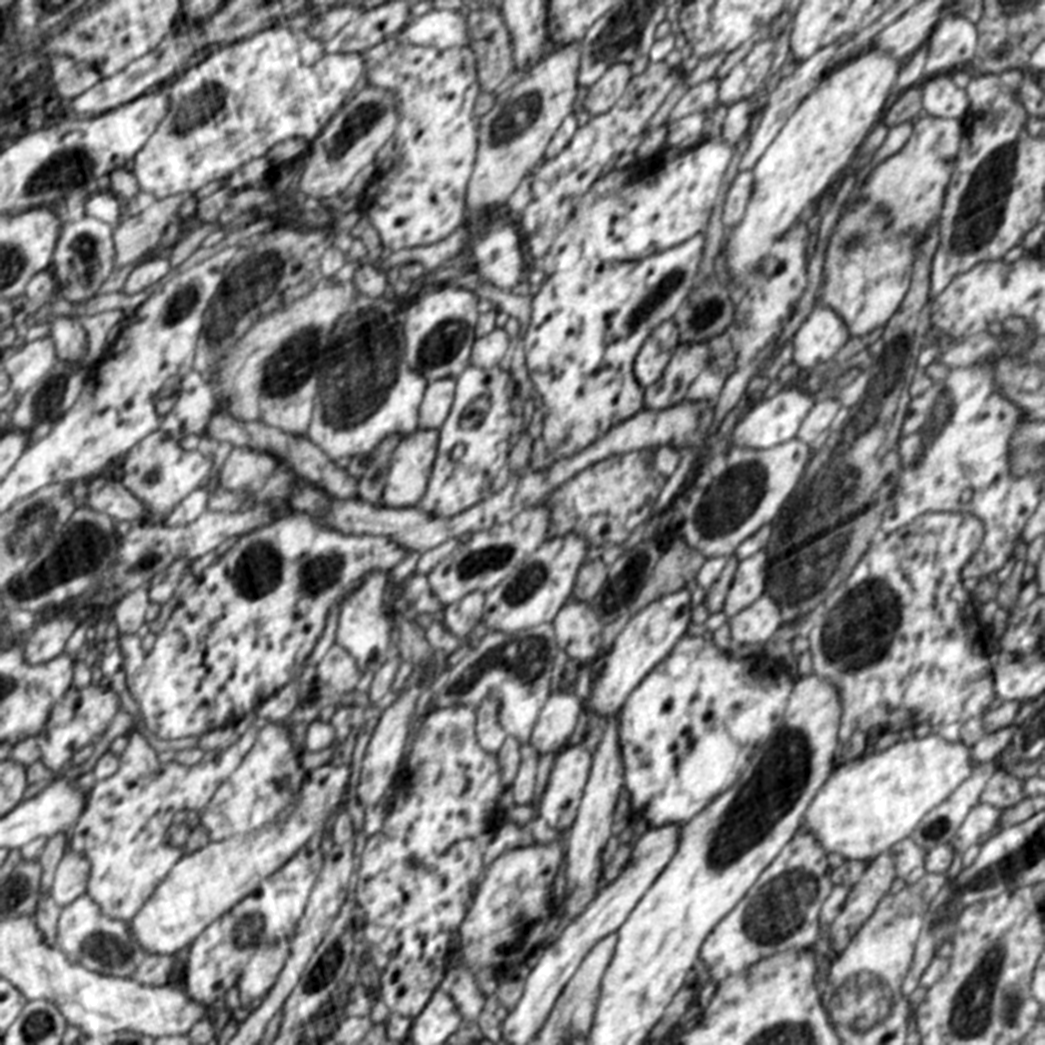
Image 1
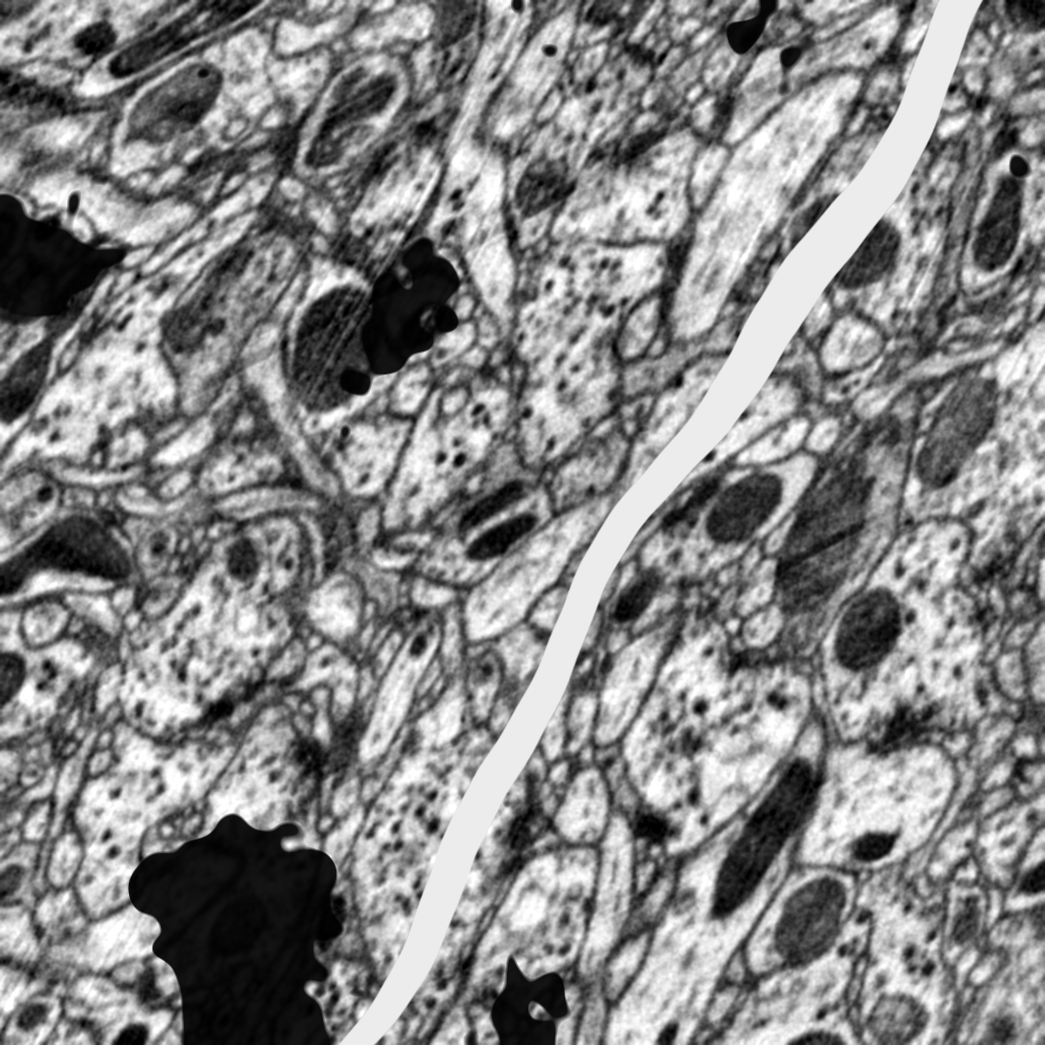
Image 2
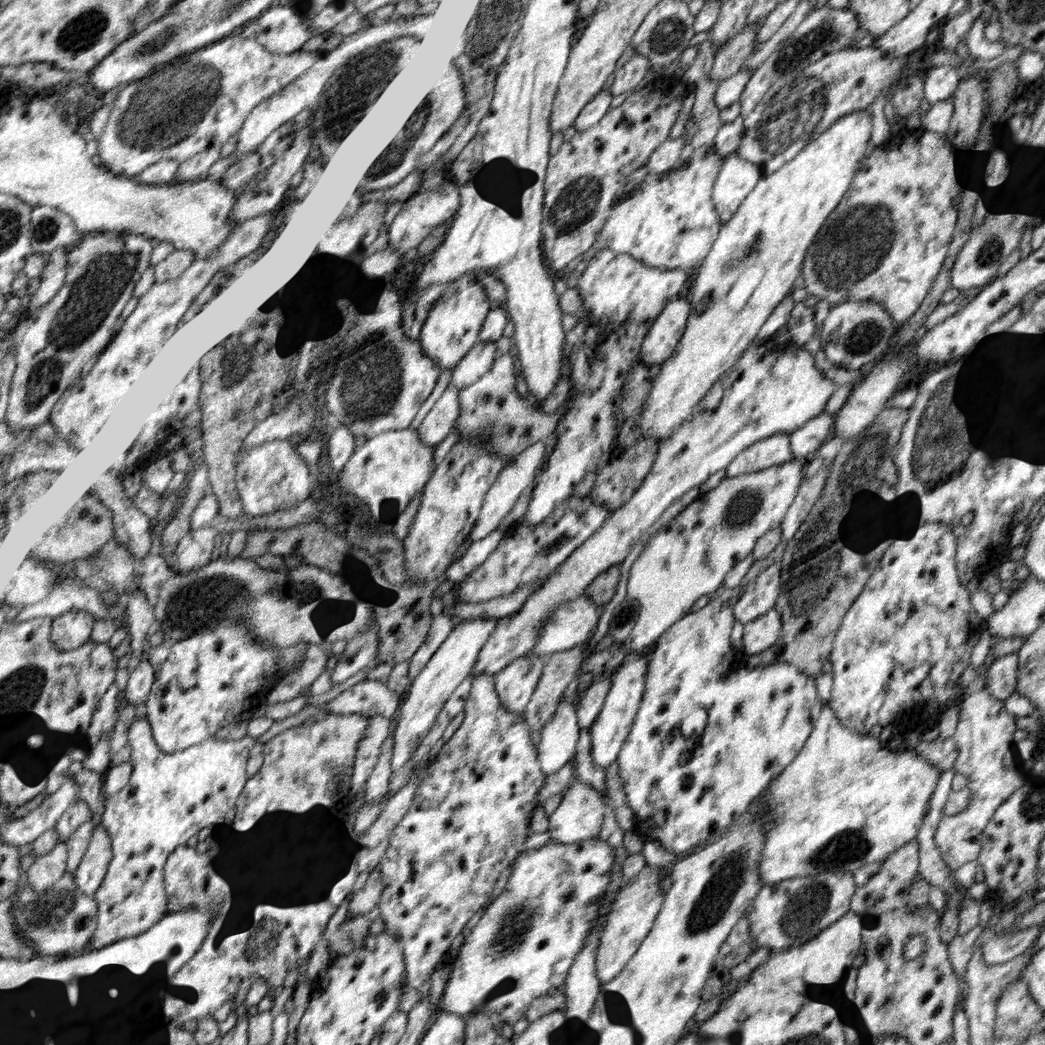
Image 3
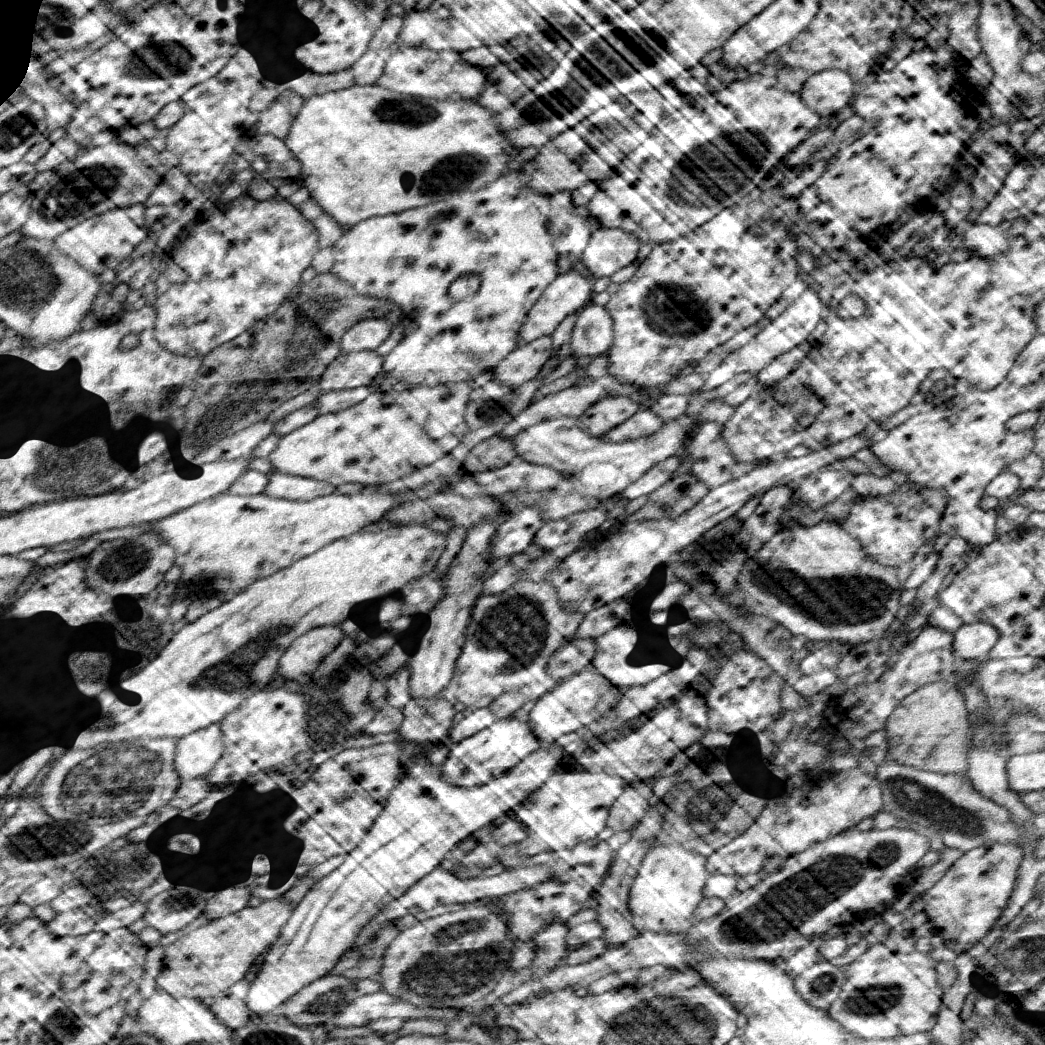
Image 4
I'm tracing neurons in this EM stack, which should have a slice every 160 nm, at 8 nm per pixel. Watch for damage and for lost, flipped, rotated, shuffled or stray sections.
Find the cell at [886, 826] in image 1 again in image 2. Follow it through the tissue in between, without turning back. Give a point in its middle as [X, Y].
[872, 808]

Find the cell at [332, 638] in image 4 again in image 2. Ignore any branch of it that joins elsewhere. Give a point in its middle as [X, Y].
[642, 329]

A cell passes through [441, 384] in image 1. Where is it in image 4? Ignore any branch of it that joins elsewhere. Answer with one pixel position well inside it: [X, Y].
[572, 656]

